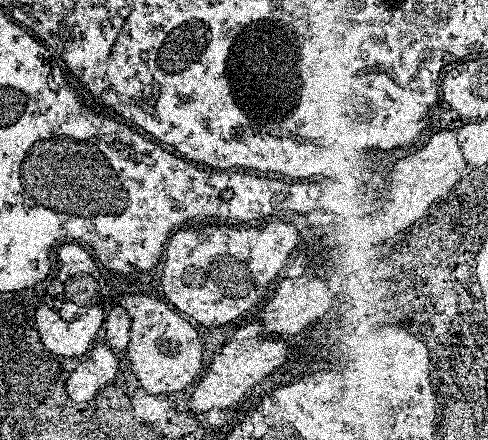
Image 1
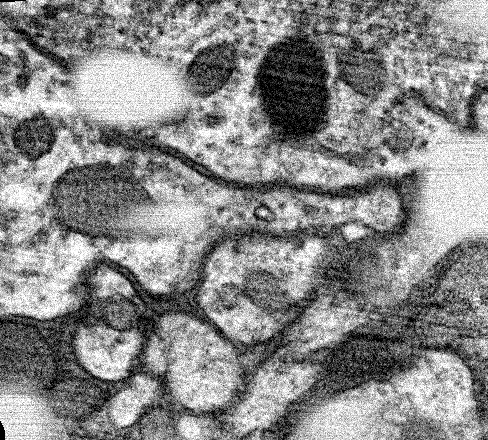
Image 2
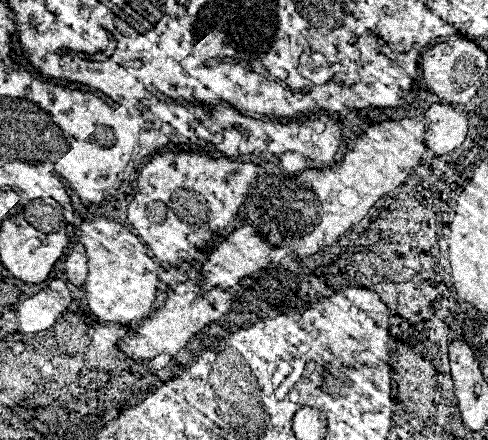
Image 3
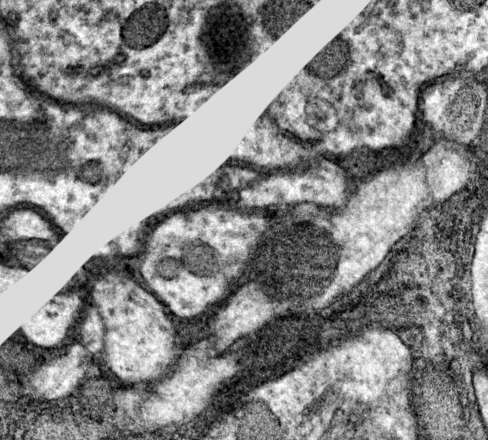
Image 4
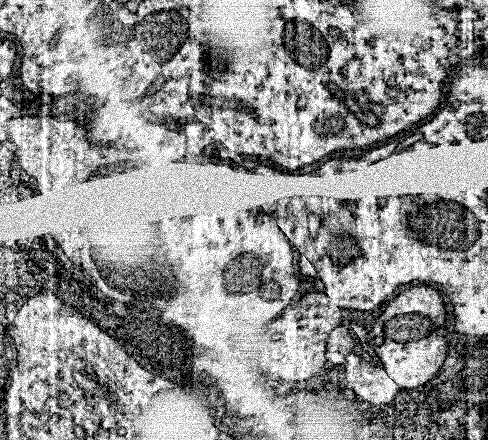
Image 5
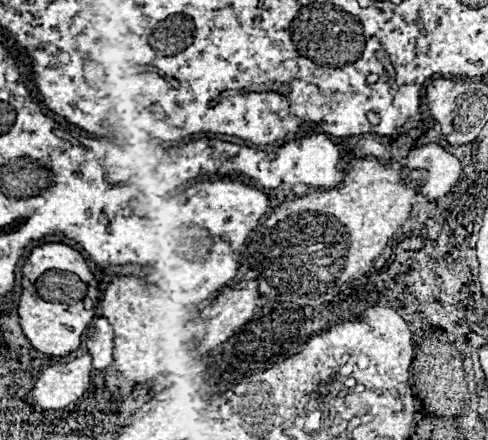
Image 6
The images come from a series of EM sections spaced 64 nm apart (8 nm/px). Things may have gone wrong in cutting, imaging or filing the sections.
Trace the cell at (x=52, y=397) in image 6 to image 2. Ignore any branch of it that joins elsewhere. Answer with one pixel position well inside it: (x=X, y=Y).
(x=124, y=410)

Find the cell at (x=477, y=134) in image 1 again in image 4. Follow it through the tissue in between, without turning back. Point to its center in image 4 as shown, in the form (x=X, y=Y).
(x=447, y=171)

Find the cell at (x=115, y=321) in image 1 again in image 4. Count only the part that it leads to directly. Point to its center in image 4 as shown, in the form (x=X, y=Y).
(x=92, y=329)

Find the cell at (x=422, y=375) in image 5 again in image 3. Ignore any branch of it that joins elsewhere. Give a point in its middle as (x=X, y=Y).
(x=28, y=255)

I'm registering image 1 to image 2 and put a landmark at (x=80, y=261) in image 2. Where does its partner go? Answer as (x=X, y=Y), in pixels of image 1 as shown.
(x=42, y=234)

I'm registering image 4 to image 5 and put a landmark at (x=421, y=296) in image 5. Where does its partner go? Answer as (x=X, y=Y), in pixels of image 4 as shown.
(x=16, y=219)

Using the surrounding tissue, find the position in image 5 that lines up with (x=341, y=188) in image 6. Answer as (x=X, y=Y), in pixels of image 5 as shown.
(x=95, y=142)

